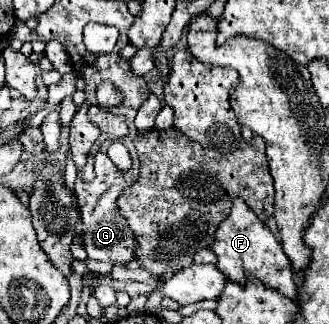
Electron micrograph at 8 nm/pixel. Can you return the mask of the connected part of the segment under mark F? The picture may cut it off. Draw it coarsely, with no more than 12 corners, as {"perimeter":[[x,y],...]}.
{"perimeter":[[234,198],[210,250],[228,280],[244,274],[296,298],[290,260]]}

